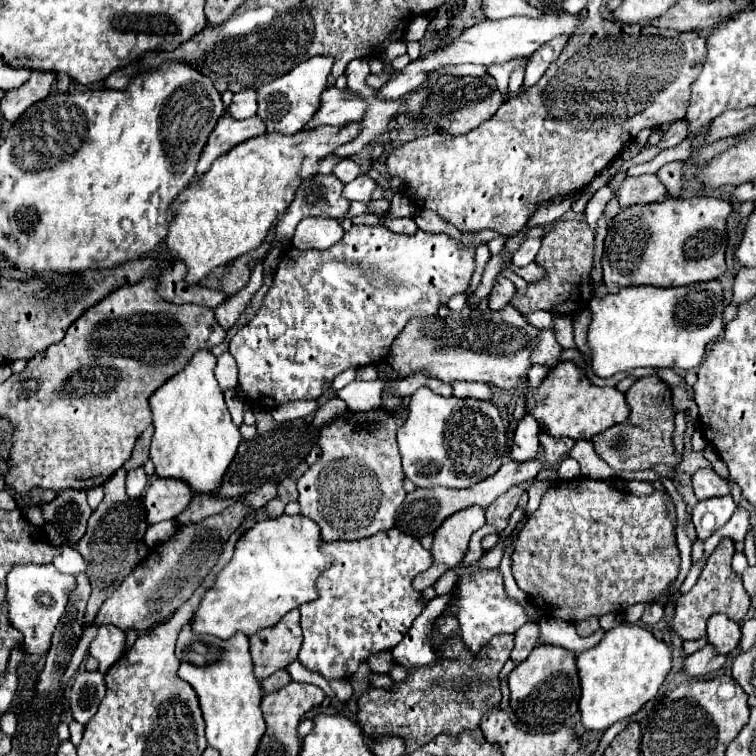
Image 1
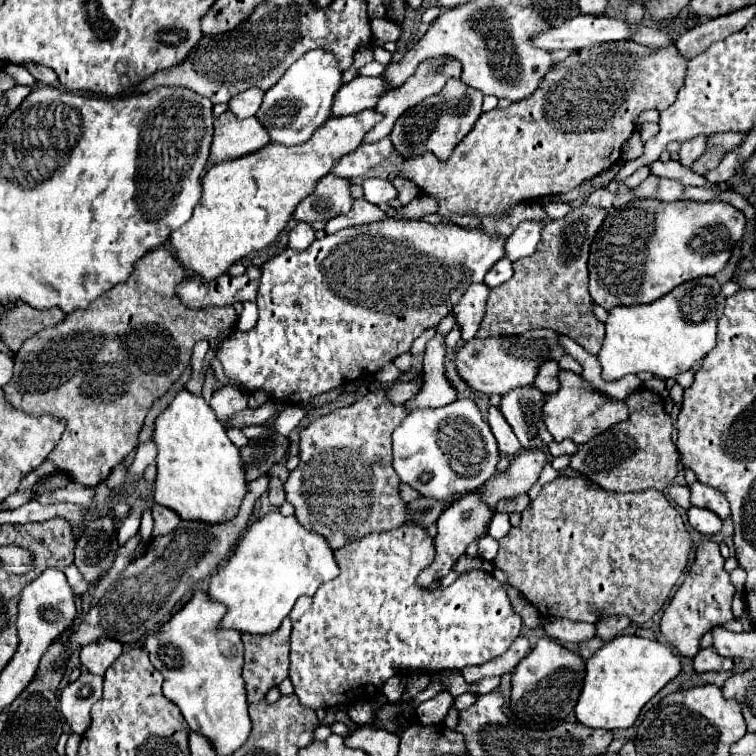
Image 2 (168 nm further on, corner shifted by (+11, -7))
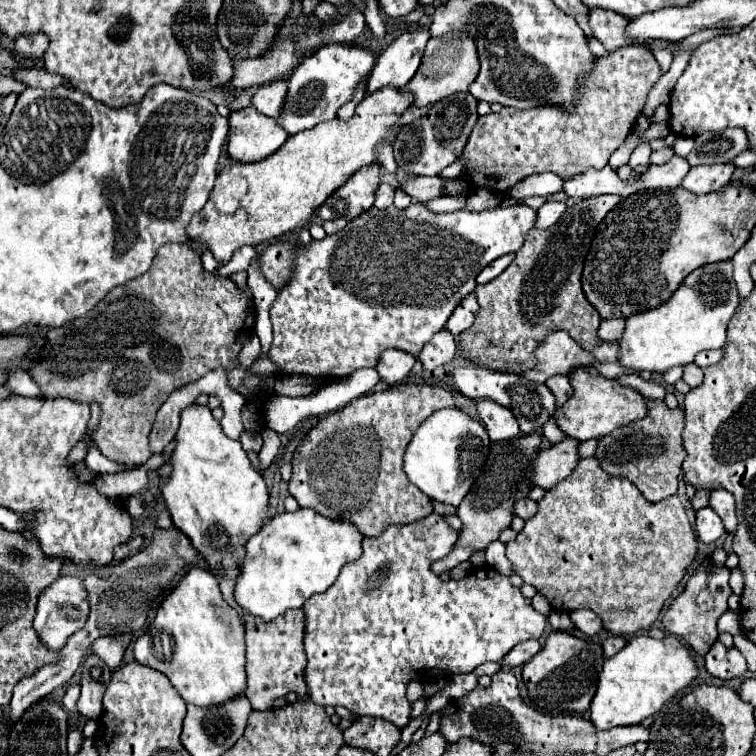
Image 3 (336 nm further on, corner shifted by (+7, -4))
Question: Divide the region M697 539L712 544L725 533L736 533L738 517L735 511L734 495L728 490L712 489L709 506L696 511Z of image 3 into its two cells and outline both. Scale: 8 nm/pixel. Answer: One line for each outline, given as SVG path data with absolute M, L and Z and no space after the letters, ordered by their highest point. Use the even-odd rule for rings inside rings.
M712 489L709 499L709 506L717 512L720 519L723 520L726 534L736 533L738 527L738 517L735 511L734 495L728 490Z
M705 506L705 508L696 511L695 522L694 529L697 533L697 539L703 543L710 545L726 533L723 520L710 506Z

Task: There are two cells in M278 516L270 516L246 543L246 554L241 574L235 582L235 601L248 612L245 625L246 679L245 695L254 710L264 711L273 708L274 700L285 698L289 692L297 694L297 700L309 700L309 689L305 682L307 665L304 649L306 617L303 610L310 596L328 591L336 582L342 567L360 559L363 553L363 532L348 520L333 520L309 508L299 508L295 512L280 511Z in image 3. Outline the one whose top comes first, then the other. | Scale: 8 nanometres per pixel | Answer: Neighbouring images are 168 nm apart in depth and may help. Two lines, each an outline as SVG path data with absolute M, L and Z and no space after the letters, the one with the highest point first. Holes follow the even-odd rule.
M309 508L280 512L282 514L278 516L272 514L267 523L248 539L246 554L240 565L241 574L233 592L235 601L248 615L257 616L265 622L277 619L291 609L303 608L310 596L328 591L338 579L342 567L359 560L363 553L364 534L348 520L333 520Z
M303 608L291 609L277 619L265 622L257 616L248 615L245 625L246 679L245 695L254 710L273 708L274 700L285 698L289 692L297 694L297 700L309 700L309 689L305 682L307 665L304 649L306 617Z

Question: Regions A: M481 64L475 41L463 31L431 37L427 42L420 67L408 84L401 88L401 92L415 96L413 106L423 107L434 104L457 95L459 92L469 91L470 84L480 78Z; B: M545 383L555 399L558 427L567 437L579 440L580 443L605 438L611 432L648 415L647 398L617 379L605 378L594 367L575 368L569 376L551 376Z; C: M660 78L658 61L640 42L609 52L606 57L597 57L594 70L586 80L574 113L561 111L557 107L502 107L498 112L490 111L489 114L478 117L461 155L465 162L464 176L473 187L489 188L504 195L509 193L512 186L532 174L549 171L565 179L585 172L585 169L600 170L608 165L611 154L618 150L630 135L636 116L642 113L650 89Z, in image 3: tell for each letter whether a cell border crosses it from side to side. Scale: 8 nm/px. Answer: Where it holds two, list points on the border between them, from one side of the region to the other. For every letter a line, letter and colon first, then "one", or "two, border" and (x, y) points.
A: one
B: two, border (569, 376), (572, 393), (562, 406), (555, 411)
C: one

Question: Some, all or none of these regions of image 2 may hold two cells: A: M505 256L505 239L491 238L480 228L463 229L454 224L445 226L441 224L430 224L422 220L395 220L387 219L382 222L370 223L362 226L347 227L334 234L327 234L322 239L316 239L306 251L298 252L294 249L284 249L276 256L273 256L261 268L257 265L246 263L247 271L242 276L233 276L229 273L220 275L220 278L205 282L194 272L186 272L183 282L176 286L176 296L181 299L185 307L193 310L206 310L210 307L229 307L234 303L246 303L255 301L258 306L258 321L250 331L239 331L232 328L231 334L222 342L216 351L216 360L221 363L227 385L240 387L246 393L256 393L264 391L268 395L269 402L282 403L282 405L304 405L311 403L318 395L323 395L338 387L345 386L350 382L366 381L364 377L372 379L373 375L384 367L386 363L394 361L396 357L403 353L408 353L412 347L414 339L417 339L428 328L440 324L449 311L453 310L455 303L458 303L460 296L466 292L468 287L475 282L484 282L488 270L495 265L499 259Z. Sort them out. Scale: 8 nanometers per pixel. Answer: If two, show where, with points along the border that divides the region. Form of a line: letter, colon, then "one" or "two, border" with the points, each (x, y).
A: two, border (261, 268), (258, 284), (255, 300)

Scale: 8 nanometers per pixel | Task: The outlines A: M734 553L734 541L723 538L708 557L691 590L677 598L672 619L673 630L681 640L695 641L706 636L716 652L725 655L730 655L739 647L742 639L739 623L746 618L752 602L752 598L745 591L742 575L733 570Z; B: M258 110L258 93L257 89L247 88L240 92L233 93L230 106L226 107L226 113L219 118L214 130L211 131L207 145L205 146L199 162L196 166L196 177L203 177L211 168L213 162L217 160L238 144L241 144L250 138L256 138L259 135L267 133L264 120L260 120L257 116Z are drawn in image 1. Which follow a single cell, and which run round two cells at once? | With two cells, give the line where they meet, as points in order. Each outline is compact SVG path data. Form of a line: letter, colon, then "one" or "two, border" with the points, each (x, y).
A: two, border (738, 623), (726, 614), (717, 612), (706, 622), (706, 635)
B: two, border (226, 113), (228, 112), (237, 119), (256, 115)

